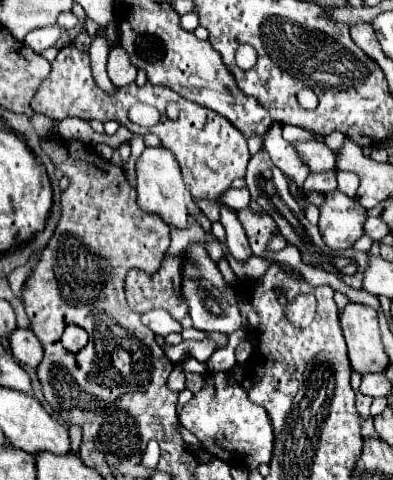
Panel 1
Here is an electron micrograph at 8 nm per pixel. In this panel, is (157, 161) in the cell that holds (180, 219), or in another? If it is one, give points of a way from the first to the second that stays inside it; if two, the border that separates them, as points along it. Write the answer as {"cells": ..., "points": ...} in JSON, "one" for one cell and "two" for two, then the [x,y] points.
{"cells":"one","points":[[172,202]]}

